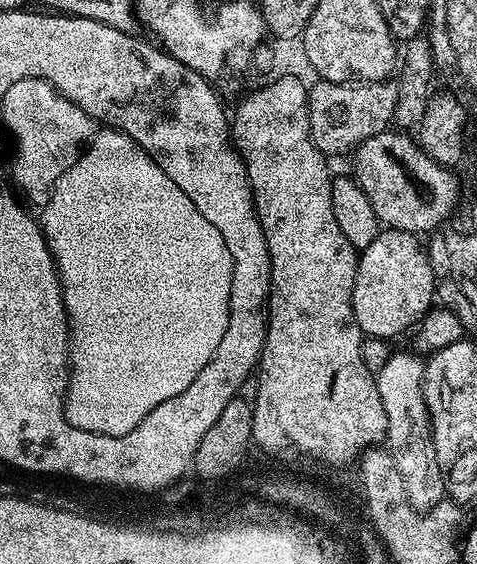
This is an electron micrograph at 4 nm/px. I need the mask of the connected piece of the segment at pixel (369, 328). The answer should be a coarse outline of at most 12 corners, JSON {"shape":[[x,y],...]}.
{"shape":[[413,231],[361,248],[352,309],[363,336],[392,340],[436,299]]}

